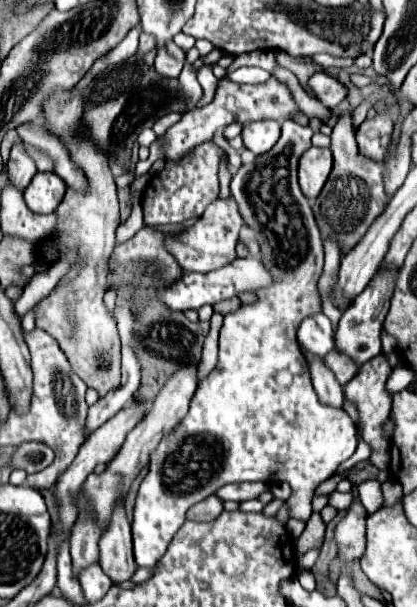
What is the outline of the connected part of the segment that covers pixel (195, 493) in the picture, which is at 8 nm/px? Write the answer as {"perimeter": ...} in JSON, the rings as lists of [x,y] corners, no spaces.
{"perimeter":[[[283,123],[281,137],[269,153],[259,155],[253,163],[241,165],[231,181],[231,195],[243,213],[245,223],[257,231],[257,241],[263,253],[263,265],[271,271],[277,283],[257,293],[253,305],[241,305],[235,313],[227,313],[219,335],[217,367],[199,383],[191,399],[187,417],[165,433],[157,449],[151,453],[149,473],[141,481],[135,499],[131,523],[133,557],[137,567],[153,567],[167,551],[173,535],[185,523],[185,513],[191,505],[217,493],[227,483],[241,481],[287,481],[293,489],[287,499],[289,517],[309,521],[311,499],[319,483],[329,479],[337,467],[347,461],[357,447],[355,423],[343,409],[333,409],[317,399],[311,385],[307,363],[297,343],[297,327],[303,317],[321,311],[317,297],[317,281],[323,273],[323,239],[315,223],[307,197],[297,183],[297,161],[311,147],[313,131],[299,123]]]}

